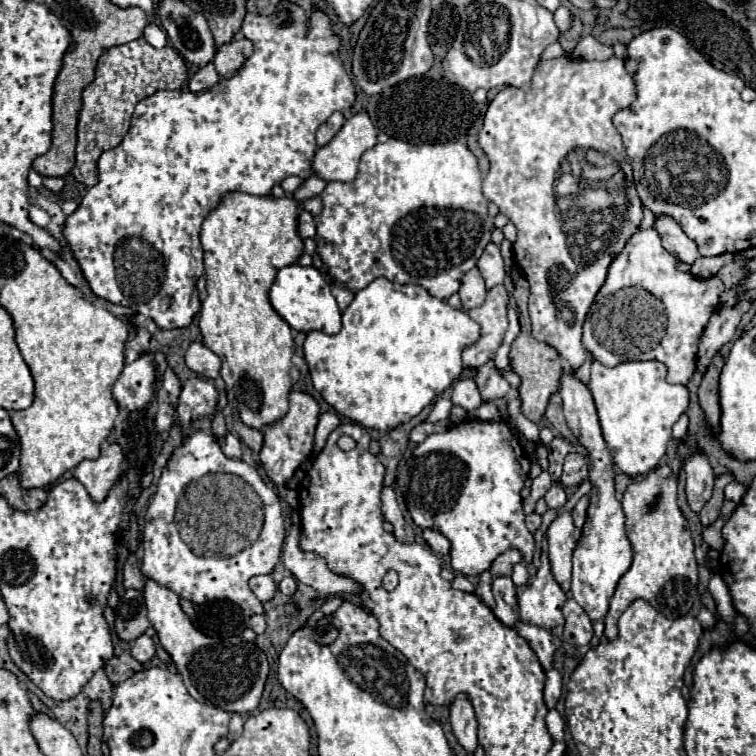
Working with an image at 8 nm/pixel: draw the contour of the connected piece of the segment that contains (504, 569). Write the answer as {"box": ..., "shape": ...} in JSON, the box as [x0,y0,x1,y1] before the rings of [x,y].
{"box":[489,549,523,577],"shape":[[[509,549],[509,551],[501,553],[501,555],[493,561],[493,565],[491,565],[489,571],[491,571],[493,577],[497,577],[497,575],[511,575],[513,565],[515,565],[515,563],[521,563],[521,561],[523,561],[521,551],[517,551],[517,549]]]}

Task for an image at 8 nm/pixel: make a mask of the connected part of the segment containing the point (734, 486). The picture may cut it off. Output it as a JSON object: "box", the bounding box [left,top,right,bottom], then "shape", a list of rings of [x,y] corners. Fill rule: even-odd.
{"box":[725,481,745,503],"shape":[[[731,481],[731,483],[725,487],[725,497],[731,499],[731,501],[735,501],[735,503],[741,501],[743,493],[745,493],[745,487],[743,487],[741,483],[737,483],[737,481]]]}

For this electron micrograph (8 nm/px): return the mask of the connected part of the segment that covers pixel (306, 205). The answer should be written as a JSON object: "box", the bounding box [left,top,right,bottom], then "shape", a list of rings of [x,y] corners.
{"box":[303,195,323,217],"shape":[[[319,195],[309,197],[309,199],[305,199],[305,201],[303,201],[303,209],[305,209],[305,211],[309,211],[313,217],[317,217],[317,215],[321,213],[321,207],[323,207],[323,201],[321,201],[321,197],[319,197]]]}

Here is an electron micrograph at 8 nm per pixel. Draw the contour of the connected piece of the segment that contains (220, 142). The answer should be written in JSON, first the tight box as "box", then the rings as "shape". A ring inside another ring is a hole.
{"box":[65,1,355,329],"shape":[[[283,1],[279,5],[279,9],[289,9],[291,17],[293,17],[293,25],[283,29],[281,21],[283,21],[283,13],[279,13],[277,17],[263,17],[263,15],[253,15],[247,13],[241,33],[253,43],[253,55],[247,59],[247,63],[237,71],[237,75],[233,75],[231,79],[221,79],[213,89],[201,91],[201,93],[191,93],[191,91],[157,91],[155,95],[143,99],[137,103],[133,119],[131,119],[131,129],[129,133],[123,137],[123,141],[115,147],[105,151],[99,157],[99,181],[95,187],[89,189],[89,193],[83,197],[81,205],[77,207],[77,211],[73,215],[67,217],[65,221],[65,237],[69,241],[69,247],[73,249],[75,259],[79,261],[83,275],[89,283],[89,287],[93,289],[93,293],[97,297],[103,297],[115,305],[123,305],[123,307],[131,307],[135,313],[141,313],[149,319],[153,319],[161,329],[177,329],[177,327],[187,327],[191,323],[191,319],[199,313],[201,309],[201,301],[197,297],[197,279],[205,273],[203,267],[203,249],[199,245],[199,231],[201,231],[201,223],[205,219],[205,215],[219,203],[221,195],[227,191],[243,191],[249,195],[269,195],[271,187],[275,183],[281,183],[285,177],[289,175],[297,175],[301,179],[307,179],[311,175],[311,161],[315,155],[315,133],[317,127],[321,123],[325,123],[325,119],[329,119],[329,115],[333,115],[335,111],[347,111],[351,109],[351,105],[355,103],[355,87],[353,81],[349,79],[341,59],[337,59],[333,53],[339,47],[339,39],[335,37],[335,33],[331,31],[331,25],[327,21],[327,15],[315,11],[311,15],[311,31],[305,37],[305,13],[301,7]],[[169,297],[169,307],[167,311],[161,311],[161,299]]]}

